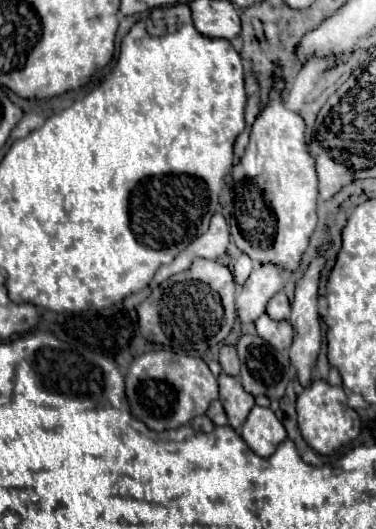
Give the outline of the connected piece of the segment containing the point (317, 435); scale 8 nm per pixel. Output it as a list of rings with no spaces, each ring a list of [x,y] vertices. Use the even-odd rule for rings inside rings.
[[[314,379],[312,385],[300,393],[296,401],[296,411],[298,411],[298,427],[304,441],[320,455],[332,455],[360,435],[360,417],[352,407],[346,405],[344,389],[332,387],[322,379]]]

